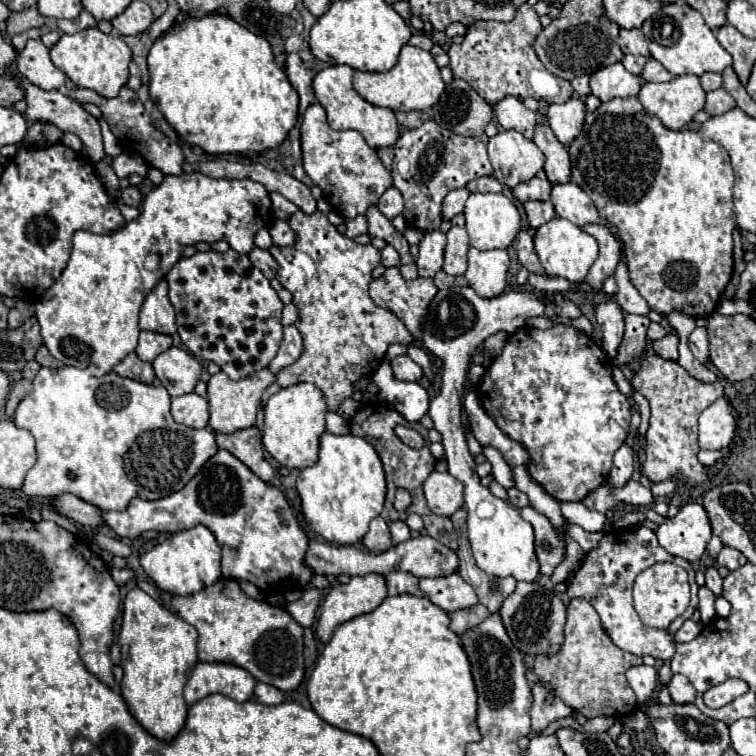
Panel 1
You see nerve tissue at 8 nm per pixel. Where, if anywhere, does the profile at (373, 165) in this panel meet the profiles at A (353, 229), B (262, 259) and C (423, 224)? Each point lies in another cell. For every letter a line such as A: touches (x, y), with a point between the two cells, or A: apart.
A: touches (355, 216)
B: apart
C: touches (391, 177)

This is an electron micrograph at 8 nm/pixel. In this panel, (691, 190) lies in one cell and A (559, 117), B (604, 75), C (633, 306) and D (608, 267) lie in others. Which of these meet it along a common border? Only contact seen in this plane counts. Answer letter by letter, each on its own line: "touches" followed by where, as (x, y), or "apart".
A: touches (580, 131)
B: touches (619, 97)
C: touches (636, 288)
D: touches (620, 242)

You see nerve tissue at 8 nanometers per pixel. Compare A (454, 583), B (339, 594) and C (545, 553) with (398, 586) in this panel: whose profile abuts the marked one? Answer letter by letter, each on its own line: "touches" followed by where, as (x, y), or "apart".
A: touches (419, 587)
B: touches (386, 585)
C: apart

